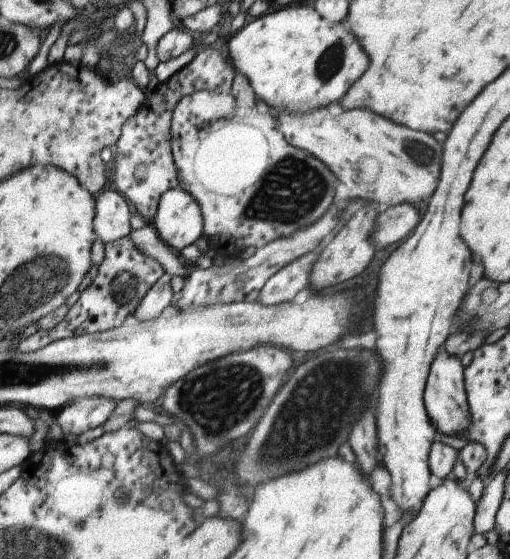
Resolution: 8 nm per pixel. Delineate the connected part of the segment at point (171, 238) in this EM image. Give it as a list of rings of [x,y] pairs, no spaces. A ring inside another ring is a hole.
[[[181,187],[164,193],[159,212],[151,222],[161,238],[178,251],[205,235],[200,204],[191,193]]]

